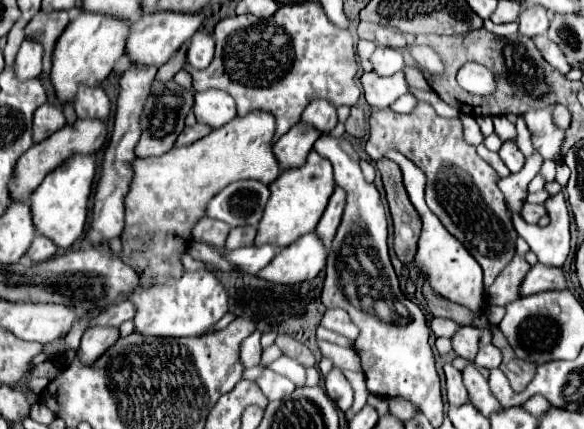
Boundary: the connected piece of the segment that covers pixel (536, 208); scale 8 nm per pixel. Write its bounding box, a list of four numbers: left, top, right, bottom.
[520,202,546,224]

